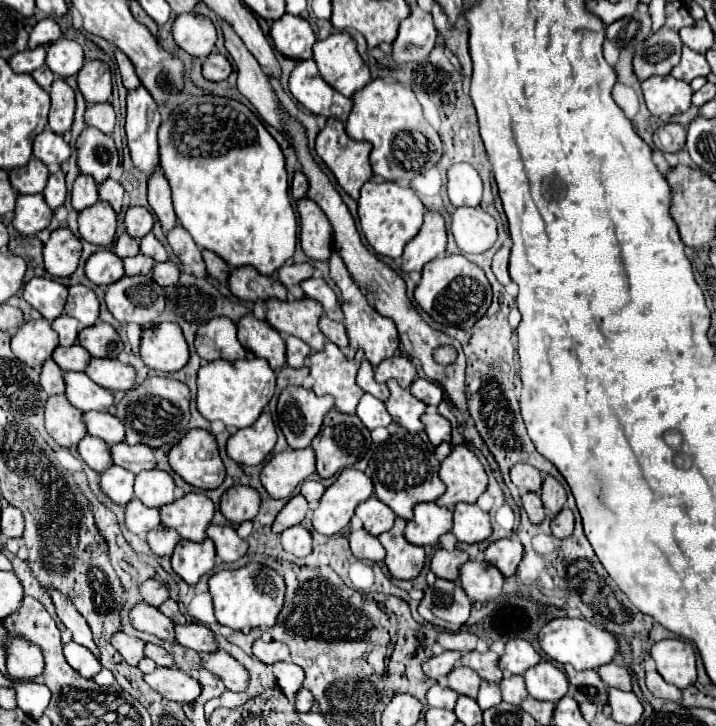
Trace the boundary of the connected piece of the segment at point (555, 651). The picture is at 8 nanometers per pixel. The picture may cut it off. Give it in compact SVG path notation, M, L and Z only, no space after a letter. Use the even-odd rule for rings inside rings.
M554 618L548 624L542 626L538 634L540 648L556 662L560 664L572 664L576 670L588 670L598 668L602 664L612 662L612 658L618 654L618 640L614 634L600 630L592 626L584 618Z

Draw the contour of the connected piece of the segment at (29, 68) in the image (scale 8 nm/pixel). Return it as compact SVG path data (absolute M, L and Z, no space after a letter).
M38 46L34 50L24 50L24 52L14 54L14 58L10 58L8 62L10 62L10 68L14 72L26 72L26 74L30 74L36 68L44 66L44 58L46 58L46 50L44 50L44 46Z

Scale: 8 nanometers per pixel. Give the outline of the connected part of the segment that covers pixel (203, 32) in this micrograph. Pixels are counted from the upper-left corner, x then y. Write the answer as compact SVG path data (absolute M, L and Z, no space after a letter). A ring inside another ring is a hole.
M180 14L172 24L172 36L176 44L190 56L206 58L214 50L216 28L210 18L202 14Z

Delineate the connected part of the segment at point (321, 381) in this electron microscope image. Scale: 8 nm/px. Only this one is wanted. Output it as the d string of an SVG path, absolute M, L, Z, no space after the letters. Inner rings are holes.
M326 342L324 350L310 354L310 376L314 378L314 394L330 394L338 412L354 414L362 388L356 384L356 372L360 362L346 360L340 348L332 342Z

